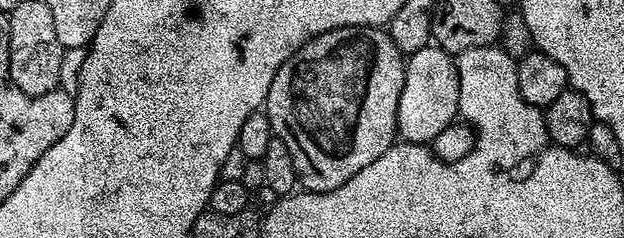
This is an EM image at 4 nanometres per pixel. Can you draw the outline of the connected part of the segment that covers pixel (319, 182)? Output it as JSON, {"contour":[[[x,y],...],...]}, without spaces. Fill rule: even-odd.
{"contour":[[[381,26],[336,28],[327,34],[319,34],[315,38],[311,38],[294,56],[282,60],[280,66],[277,68],[275,78],[271,82],[271,90],[267,94],[263,108],[273,127],[274,137],[281,140],[283,146],[287,146],[287,150],[291,154],[293,165],[297,171],[297,178],[302,189],[311,192],[330,192],[331,190],[335,190],[339,186],[343,186],[343,182],[355,178],[355,174],[359,174],[363,170],[363,166],[371,166],[377,163],[377,160],[387,149],[394,147],[395,141],[398,139],[397,111],[399,110],[399,94],[403,94],[405,61],[406,57],[397,49],[388,31]]]}

